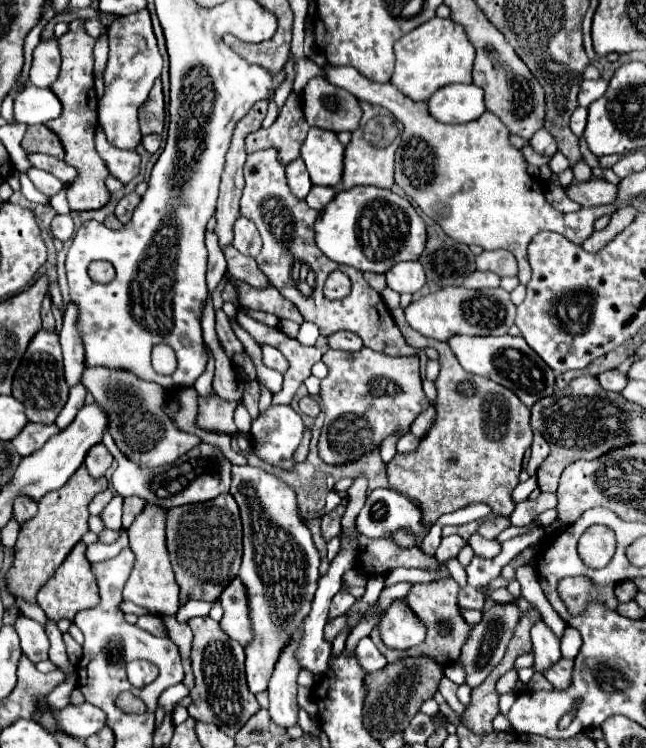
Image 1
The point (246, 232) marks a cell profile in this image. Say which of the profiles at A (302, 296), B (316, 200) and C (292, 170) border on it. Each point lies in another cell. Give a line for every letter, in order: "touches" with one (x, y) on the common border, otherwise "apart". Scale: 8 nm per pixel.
A: touches (257, 231)
B: apart
C: apart

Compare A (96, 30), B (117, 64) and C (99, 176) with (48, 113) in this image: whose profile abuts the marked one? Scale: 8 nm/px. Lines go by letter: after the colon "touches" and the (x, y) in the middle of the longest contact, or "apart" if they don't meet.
A: apart
B: apart
C: touches (59, 101)

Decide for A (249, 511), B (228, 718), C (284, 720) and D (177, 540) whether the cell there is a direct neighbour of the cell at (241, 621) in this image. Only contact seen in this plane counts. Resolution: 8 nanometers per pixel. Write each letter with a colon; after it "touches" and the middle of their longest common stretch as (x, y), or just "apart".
A: touches (248, 609)
B: touches (229, 636)
C: apart
D: touches (225, 587)

